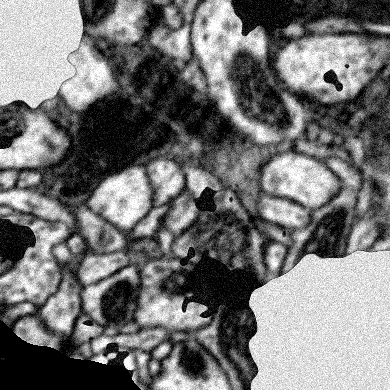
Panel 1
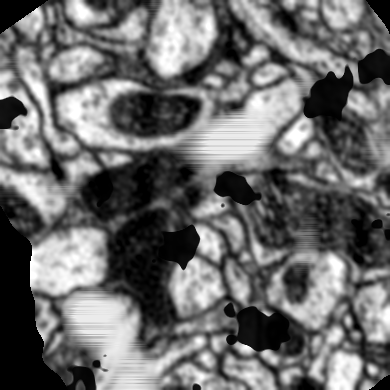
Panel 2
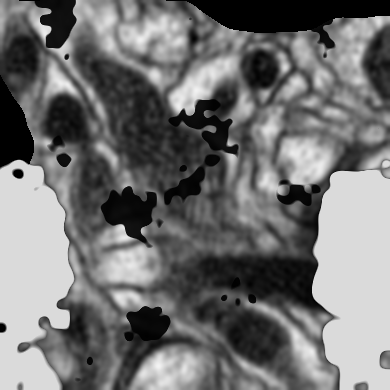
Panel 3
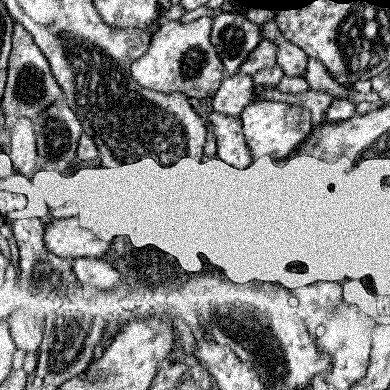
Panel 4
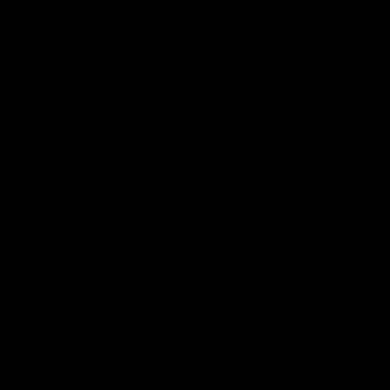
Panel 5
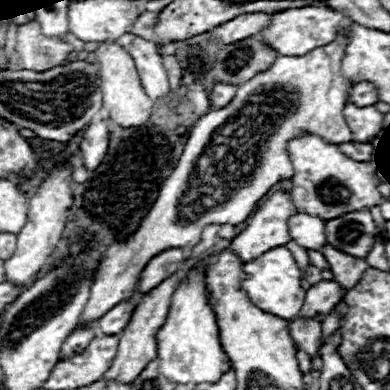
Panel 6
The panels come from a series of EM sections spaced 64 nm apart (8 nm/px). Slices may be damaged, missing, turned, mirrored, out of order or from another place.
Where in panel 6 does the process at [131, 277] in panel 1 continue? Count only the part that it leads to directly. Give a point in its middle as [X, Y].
[354, 234]

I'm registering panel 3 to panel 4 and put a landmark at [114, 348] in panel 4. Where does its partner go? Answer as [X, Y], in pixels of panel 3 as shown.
[138, 376]

